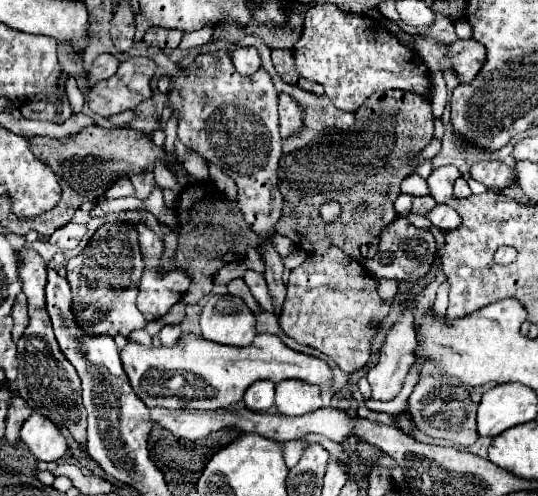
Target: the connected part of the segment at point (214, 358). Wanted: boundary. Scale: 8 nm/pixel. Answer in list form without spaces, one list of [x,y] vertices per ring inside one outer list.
[[[192,332],[182,334],[182,338],[166,348],[166,346],[144,346],[144,344],[134,344],[128,342],[126,348],[120,352],[120,360],[124,364],[124,372],[130,380],[132,390],[136,392],[136,396],[148,406],[164,406],[170,410],[218,410],[218,408],[228,408],[234,406],[246,392],[246,388],[250,384],[254,384],[256,380],[272,380],[274,384],[288,380],[288,378],[298,378],[304,382],[310,382],[318,388],[332,388],[334,386],[334,376],[332,376],[332,368],[316,358],[316,356],[308,356],[302,352],[296,352],[292,348],[288,348],[278,336],[274,334],[256,334],[254,342],[246,348],[236,348],[236,346],[222,346],[204,338],[198,338]]]

